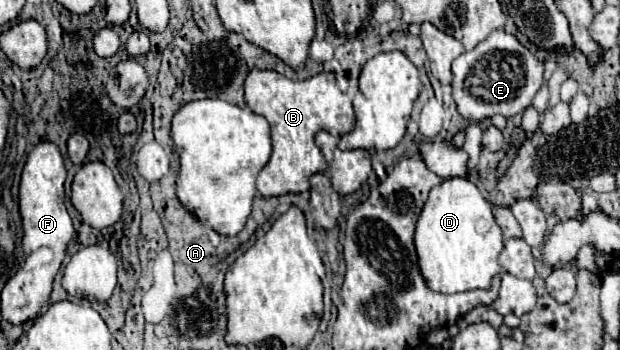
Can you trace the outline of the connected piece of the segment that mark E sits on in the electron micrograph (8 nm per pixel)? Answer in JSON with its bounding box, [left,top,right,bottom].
[453,29,543,121]

